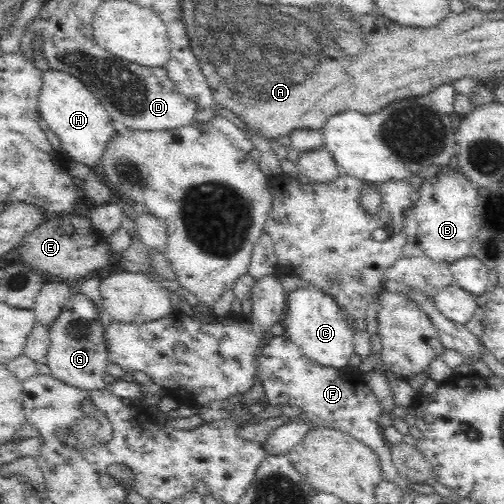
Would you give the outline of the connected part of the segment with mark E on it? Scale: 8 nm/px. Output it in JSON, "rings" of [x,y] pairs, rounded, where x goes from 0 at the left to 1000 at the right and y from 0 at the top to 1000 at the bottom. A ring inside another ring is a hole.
{"rings":[[[119,423],[93,435],[54,464],[44,482],[32,490],[40,500],[46,524],[77,540],[95,540],[103,548],[135,556],[169,556],[190,536],[218,528],[224,498],[216,492],[214,476],[202,470],[200,460],[185,452],[173,431]]]}

